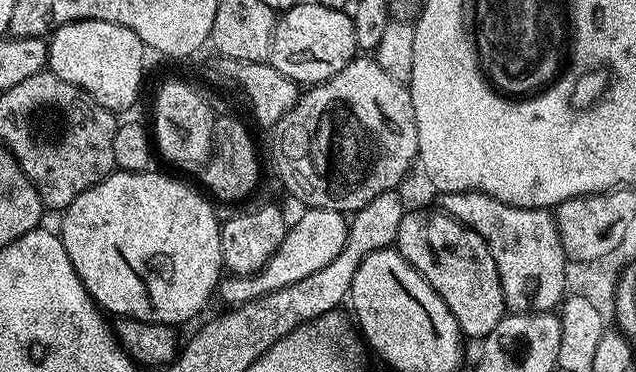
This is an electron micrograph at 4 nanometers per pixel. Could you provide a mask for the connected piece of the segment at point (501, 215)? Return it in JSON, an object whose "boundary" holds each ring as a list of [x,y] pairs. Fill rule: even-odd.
{"boundary":[[[479,190],[445,194],[441,201],[446,213],[485,240],[493,256],[493,264],[497,264],[497,276],[501,280],[508,311],[516,314],[546,314],[562,303],[567,289],[565,274],[569,259],[563,251],[555,215],[550,209],[517,208]]]}

